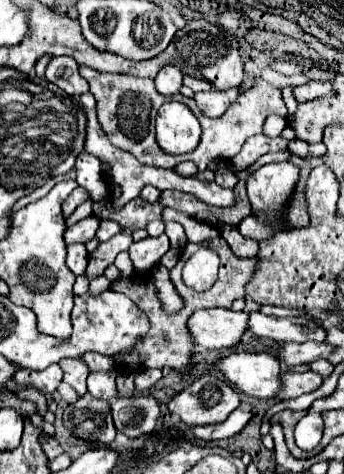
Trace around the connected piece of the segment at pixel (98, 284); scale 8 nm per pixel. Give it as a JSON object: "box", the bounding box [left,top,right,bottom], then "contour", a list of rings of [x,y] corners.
{"box":[89,275,110,296],"contour":[[[104,275],[94,278],[89,284],[89,292],[97,296],[110,288],[110,281]]]}

